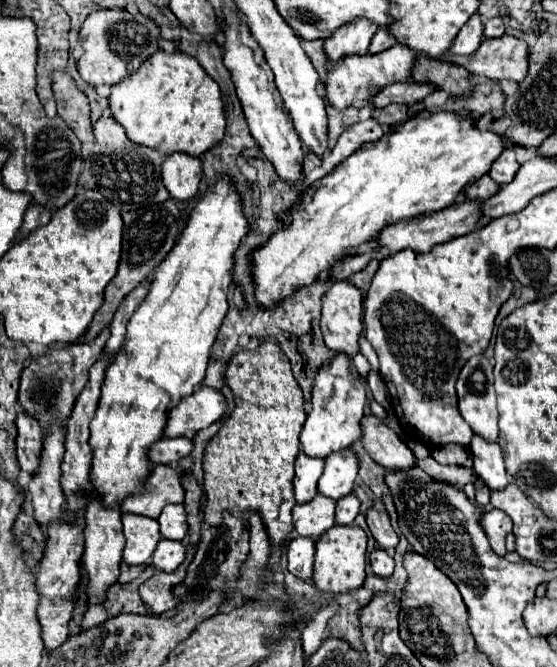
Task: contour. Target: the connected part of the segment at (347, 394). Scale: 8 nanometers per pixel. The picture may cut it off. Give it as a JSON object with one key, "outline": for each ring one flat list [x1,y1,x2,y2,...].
{"outline":[[338,354,332,364,322,368,316,374,314,390,312,390,312,410,308,412,306,424,300,434,302,450,310,458,326,458,332,452,338,452,342,448,348,448,352,442,362,438,362,428,360,428,360,418,364,416,364,408,368,404,366,398,366,388,352,388,352,374,348,368,348,360]]}

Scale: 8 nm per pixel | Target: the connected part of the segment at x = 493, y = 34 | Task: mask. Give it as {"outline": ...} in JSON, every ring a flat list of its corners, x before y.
{"outline":[[490,18,484,24,484,36,486,38,500,38,500,36,504,36,504,22,496,20,496,18]]}

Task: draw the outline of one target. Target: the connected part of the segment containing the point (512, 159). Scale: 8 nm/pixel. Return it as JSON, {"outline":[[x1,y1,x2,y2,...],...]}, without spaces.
{"outline":[[506,148,492,164,488,176,496,182,496,184,508,184,512,182,512,178,516,176,520,164,516,162,516,154,512,148]]}

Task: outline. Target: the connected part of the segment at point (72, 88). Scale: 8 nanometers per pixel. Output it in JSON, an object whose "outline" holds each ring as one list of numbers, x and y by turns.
{"outline":[[52,72,52,92,58,106,58,116,68,122,80,142,94,140,88,98,76,88,74,80,66,72]]}

